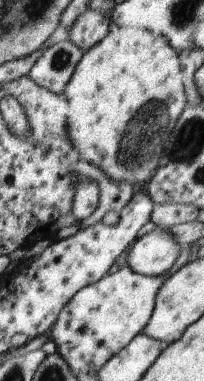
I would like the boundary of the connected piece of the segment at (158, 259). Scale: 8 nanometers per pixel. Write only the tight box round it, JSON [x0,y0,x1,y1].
[126,227,182,277]

